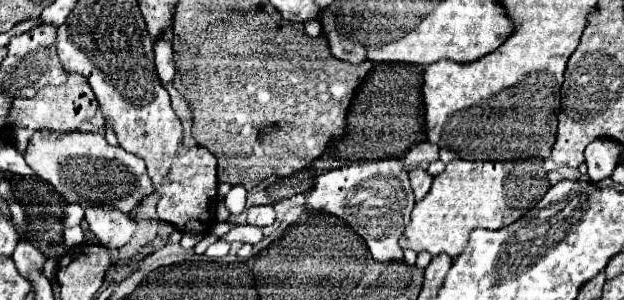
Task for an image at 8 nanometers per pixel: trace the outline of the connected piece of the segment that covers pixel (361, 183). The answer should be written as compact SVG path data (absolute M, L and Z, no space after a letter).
M376 159L354 163L342 169L328 171L316 177L314 187L306 199L306 211L326 211L348 223L368 245L376 261L400 261L402 249L398 239L410 223L414 209L414 195L408 181L408 171L400 159Z

